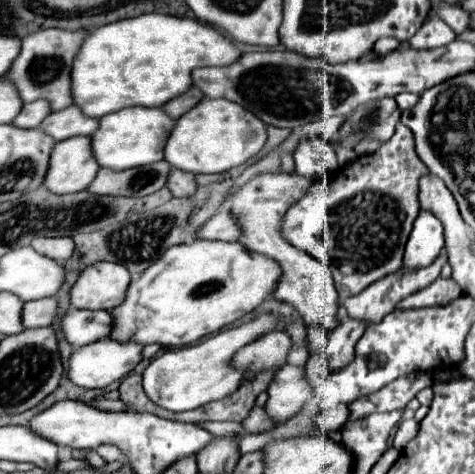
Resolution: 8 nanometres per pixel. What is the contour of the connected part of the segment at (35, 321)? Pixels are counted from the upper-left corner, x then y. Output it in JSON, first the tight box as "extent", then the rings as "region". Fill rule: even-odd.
{"extent":[22,298,56,330],"region":[[[42,298],[36,302],[28,302],[22,308],[22,326],[26,330],[48,326],[56,312],[56,298]]]}

